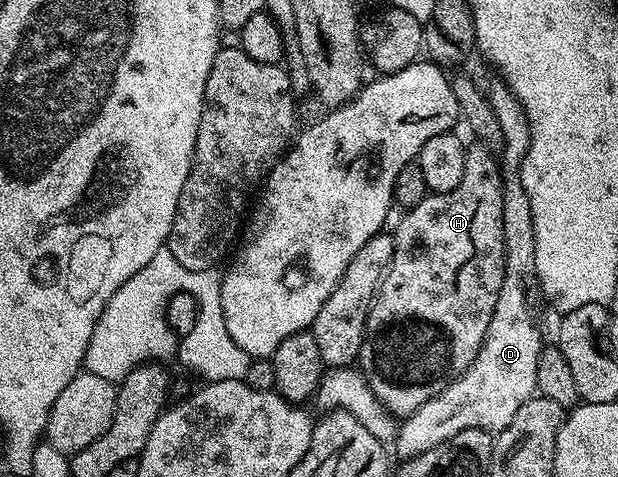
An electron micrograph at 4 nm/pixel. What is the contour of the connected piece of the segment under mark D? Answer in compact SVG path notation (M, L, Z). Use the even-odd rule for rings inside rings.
M496 80L488 88L488 95L494 114L498 116L498 124L501 125L504 144L500 152L505 259L503 284L499 289L487 335L470 368L460 378L455 378L438 396L422 404L413 414L407 415L399 425L394 449L400 460L418 456L425 448L444 441L446 432L440 426L440 414L444 414L444 410L452 414L452 426L460 430L499 432L513 422L522 404L537 393L538 356L543 350L544 340L530 312L524 280L524 277L531 277L535 271L536 237L529 196L521 180L521 164L529 148L531 133L525 110L503 81Z

